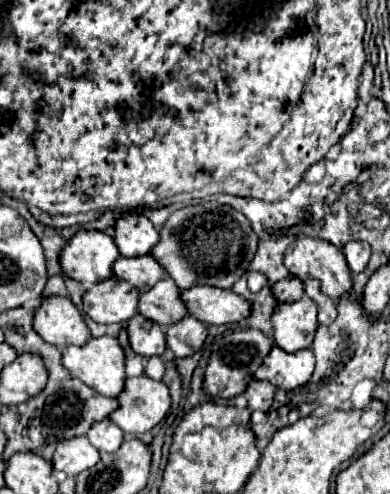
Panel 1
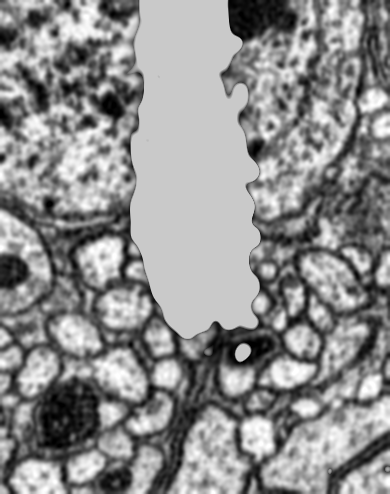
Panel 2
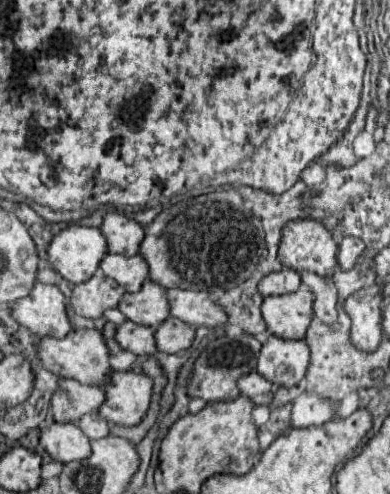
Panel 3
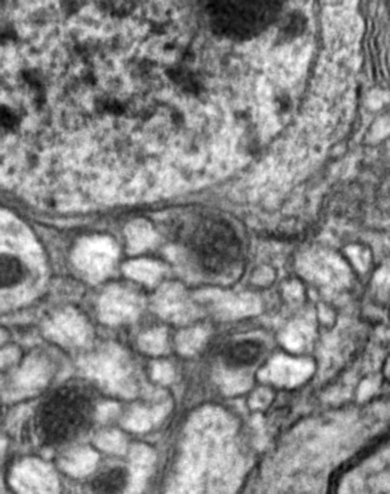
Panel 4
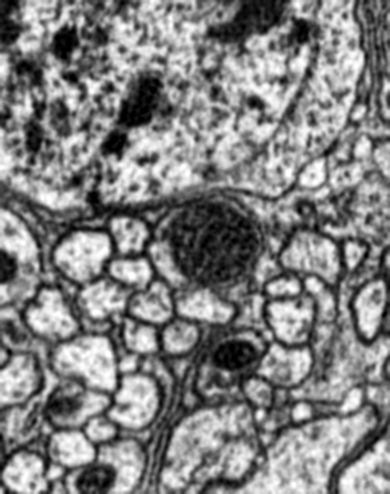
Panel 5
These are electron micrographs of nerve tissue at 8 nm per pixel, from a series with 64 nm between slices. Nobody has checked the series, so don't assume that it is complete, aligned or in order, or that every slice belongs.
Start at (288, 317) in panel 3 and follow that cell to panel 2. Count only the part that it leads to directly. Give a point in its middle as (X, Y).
(304, 342)

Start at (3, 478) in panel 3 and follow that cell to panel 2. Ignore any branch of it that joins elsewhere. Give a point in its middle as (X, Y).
(39, 482)

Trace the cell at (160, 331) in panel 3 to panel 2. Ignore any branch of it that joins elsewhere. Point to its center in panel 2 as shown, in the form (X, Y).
(194, 344)

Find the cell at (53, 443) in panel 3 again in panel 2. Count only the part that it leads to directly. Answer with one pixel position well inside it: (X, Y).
(82, 468)

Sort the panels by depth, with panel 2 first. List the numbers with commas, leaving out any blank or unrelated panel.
2, 4, 1, 5, 3

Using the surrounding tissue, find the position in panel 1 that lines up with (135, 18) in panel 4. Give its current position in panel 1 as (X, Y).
(135, 18)

